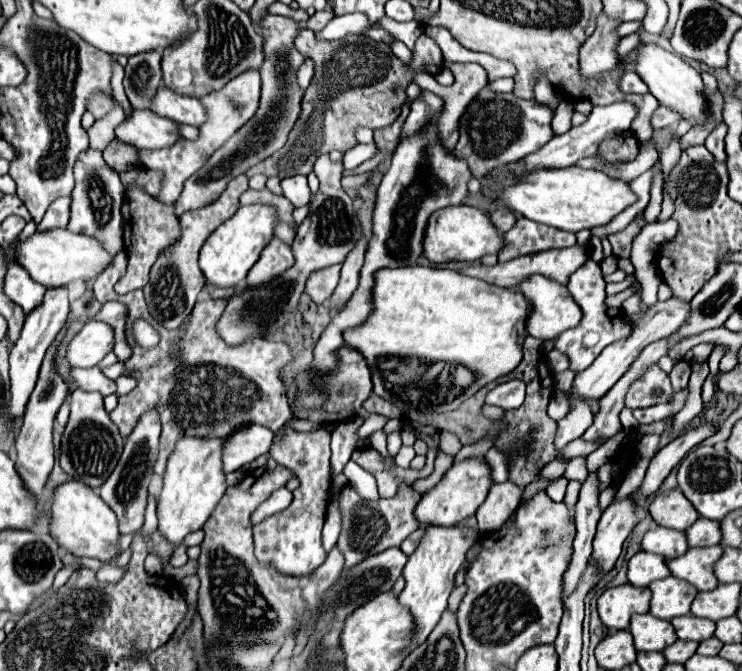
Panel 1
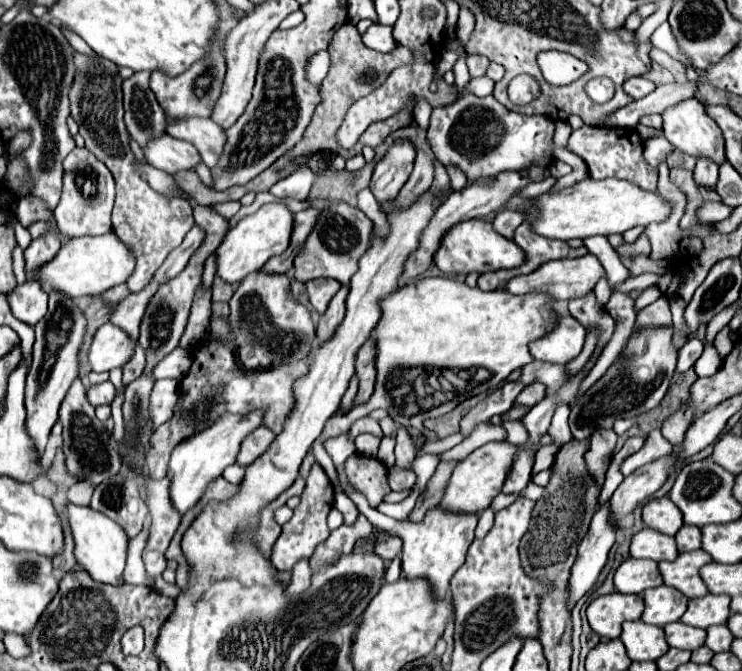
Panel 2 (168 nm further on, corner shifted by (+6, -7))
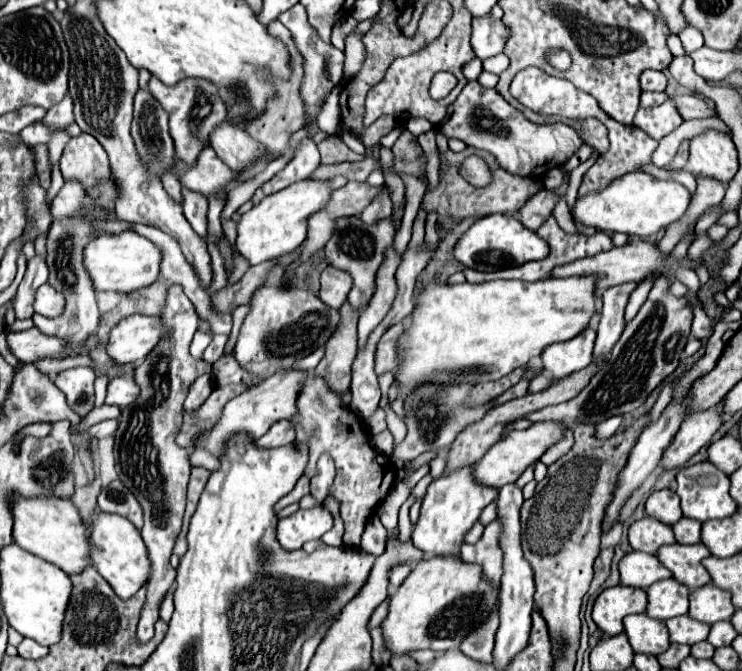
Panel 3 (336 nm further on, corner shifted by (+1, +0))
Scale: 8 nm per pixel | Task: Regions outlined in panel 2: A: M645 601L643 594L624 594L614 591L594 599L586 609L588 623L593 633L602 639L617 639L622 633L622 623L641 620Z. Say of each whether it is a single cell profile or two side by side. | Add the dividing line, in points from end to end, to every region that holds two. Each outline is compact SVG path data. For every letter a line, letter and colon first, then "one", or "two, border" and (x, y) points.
A: one

